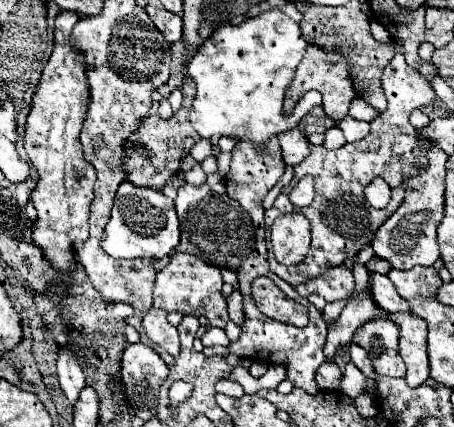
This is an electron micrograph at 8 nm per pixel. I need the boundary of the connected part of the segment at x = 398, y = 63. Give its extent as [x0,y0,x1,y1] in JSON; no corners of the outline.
[264,41,436,287]

